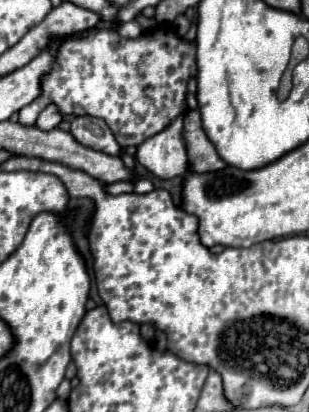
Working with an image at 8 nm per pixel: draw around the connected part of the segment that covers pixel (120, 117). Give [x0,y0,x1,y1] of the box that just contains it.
[19,24,195,148]

